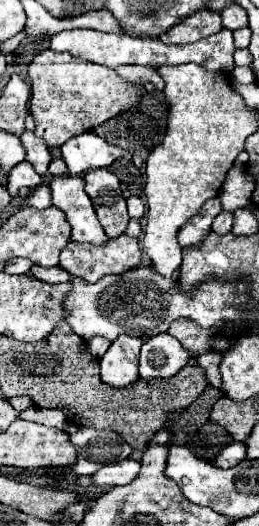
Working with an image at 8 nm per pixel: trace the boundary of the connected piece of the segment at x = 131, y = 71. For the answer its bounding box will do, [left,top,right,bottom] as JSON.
[115,65,163,91]

